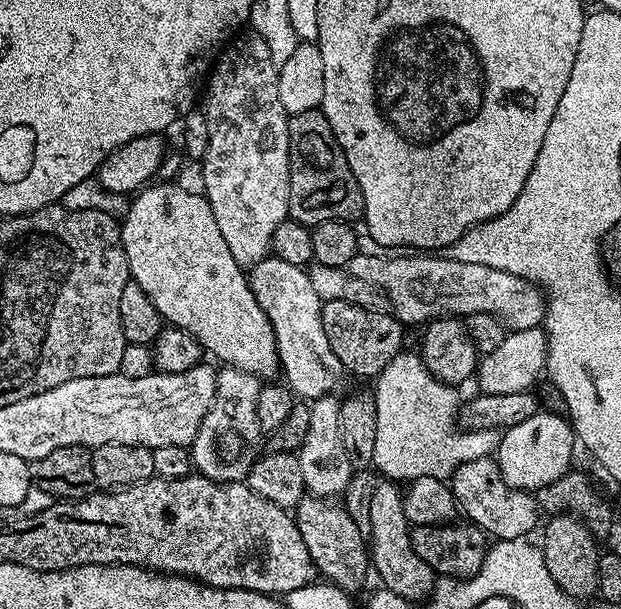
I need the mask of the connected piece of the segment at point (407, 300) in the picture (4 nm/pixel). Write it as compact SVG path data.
M357 254L344 268L316 264L309 271L310 281L314 284L323 301L345 300L351 304L361 304L382 314L390 314L405 326L411 324L427 325L441 318L463 318L481 312L497 316L508 332L539 328L544 322L546 297L536 285L518 274L498 270L494 266L478 266L478 262L458 262L446 254L389 254L386 256L362 256Z

